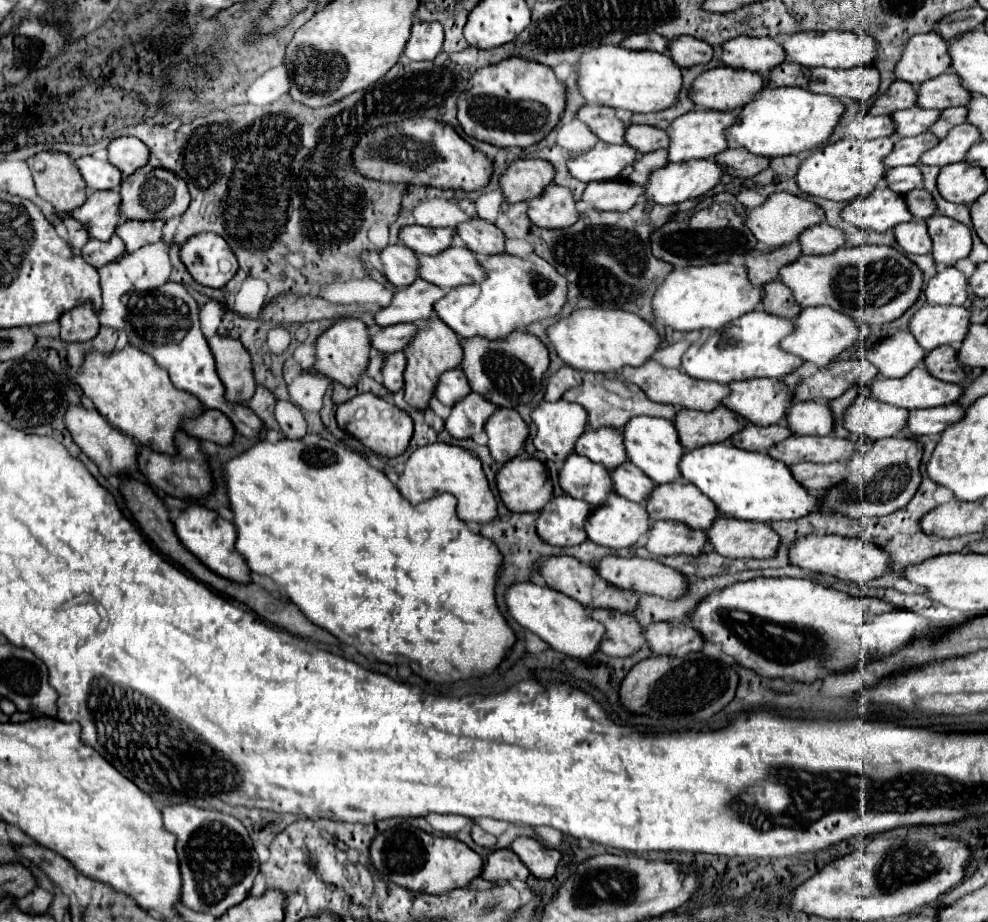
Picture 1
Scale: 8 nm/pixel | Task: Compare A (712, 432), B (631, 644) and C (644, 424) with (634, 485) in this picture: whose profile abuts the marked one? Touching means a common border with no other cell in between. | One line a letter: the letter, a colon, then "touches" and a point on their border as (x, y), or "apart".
A: apart
B: apart
C: touches (643, 472)

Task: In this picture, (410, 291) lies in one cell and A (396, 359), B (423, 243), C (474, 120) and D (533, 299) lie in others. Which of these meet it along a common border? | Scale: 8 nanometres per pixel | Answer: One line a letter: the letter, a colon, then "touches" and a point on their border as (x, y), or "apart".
A: apart
B: apart
C: apart
D: touches (439, 300)

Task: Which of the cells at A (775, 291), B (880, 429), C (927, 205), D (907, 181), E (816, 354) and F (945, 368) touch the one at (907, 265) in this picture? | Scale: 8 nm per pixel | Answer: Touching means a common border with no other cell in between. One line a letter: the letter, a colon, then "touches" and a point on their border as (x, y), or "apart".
A: touches (791, 293)
B: apart
C: apart
D: apart
E: touches (842, 312)
F: apart

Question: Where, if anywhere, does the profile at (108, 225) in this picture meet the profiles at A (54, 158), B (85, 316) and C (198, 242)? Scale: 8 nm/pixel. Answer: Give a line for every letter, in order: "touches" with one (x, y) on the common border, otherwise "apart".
A: touches (81, 204)
B: apart
C: apart

